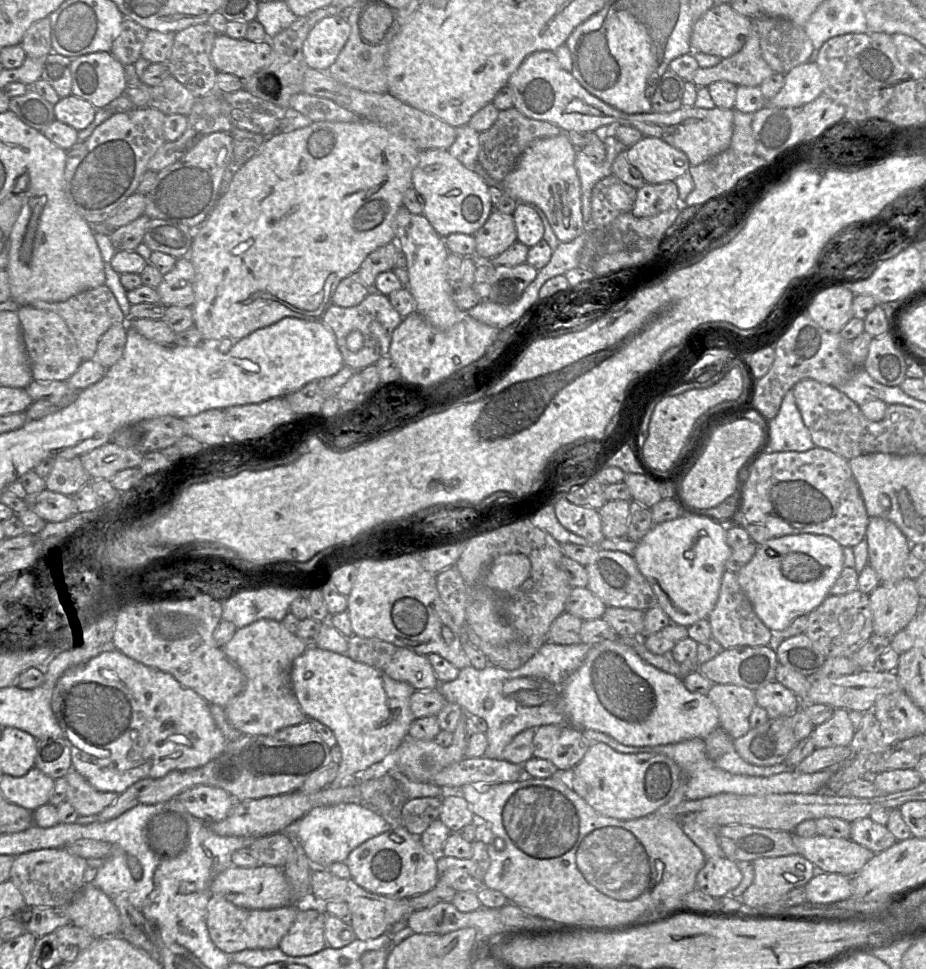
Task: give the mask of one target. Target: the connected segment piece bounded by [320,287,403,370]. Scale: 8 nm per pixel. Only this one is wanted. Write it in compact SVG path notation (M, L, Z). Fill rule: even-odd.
M373 287L369 289L369 294L356 306L340 307L331 304L320 321L334 334L344 364L354 370L362 370L375 364L381 357L389 356L392 332L400 324L402 318L390 304L388 297ZM351 331L359 331L363 335L363 346L357 352L351 352L346 347L346 337Z

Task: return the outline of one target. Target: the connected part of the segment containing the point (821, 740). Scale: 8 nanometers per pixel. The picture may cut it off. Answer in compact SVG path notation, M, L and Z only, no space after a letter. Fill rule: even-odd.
M837 708L828 721L814 727L810 736L816 749L848 746L854 737L855 731L849 719L849 711Z

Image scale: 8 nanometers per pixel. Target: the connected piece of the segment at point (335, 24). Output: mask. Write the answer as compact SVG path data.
M329 16L311 29L303 43L303 55L310 68L327 71L335 62L351 33L344 16Z

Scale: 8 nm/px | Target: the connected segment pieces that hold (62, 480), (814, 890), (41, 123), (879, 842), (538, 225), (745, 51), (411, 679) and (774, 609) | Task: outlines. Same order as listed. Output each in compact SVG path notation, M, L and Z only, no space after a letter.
M80 457L55 459L50 474L45 479L46 489L67 496L73 496L91 478L84 469Z
M819 872L804 885L807 902L834 903L853 895L852 878L837 874Z
M33 89L20 96L10 98L8 110L28 126L42 132L54 120L53 104Z
M866 817L851 822L850 840L873 853L880 853L894 845L897 840L886 826Z
M518 202L512 216L515 223L517 241L530 248L543 239L544 226L541 218L529 204Z
M752 20L751 32L739 52L722 59L714 67L699 67L690 81L697 87L708 87L716 81L727 81L736 86L759 87L773 73L762 57L760 40Z
M397 648L383 671L393 680L406 682L415 690L433 690L439 684L427 656L407 648Z
M802 533L772 538L757 544L752 559L736 575L742 591L760 620L772 632L780 632L786 629L795 618L809 614L830 595L830 589L843 568L843 547L836 540L826 535Z

